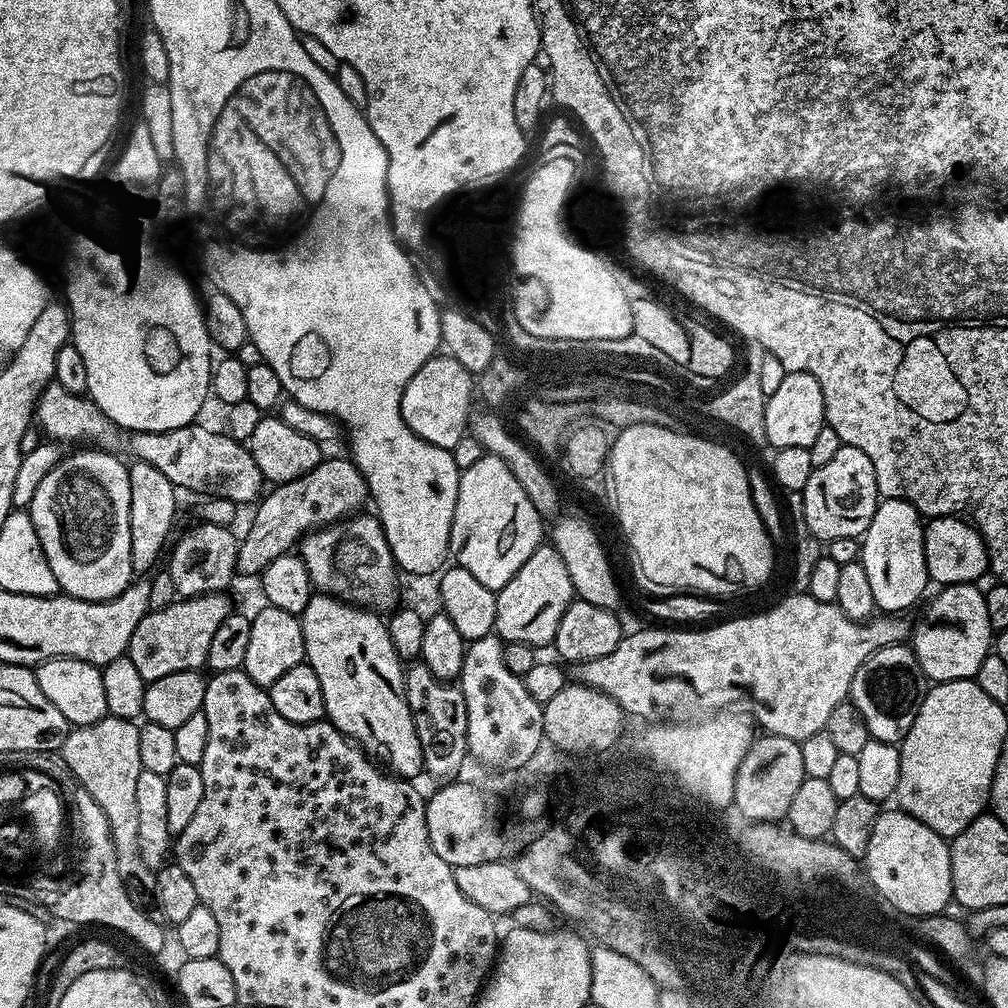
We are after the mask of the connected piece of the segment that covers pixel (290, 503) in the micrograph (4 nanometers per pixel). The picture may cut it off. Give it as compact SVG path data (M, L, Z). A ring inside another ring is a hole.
M344 458L344 460L321 459L320 464L314 466L314 470L302 474L302 478L294 478L285 484L277 484L268 491L263 493L262 499L259 501L257 517L254 518L252 528L239 541L236 549L236 571L242 576L259 577L260 573L266 570L266 566L270 566L270 562L274 562L274 558L289 555L308 533L316 531L317 528L325 528L328 524L336 524L339 520L347 520L349 516L357 515L363 509L360 507L364 503L367 505L370 500L368 483L362 478L356 464L353 464L348 458Z

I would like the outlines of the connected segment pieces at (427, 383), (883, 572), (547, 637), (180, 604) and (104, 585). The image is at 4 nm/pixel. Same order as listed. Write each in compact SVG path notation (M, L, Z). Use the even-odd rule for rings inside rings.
M437 354L426 361L410 382L406 382L400 409L406 426L410 426L414 435L450 450L465 436L469 427L472 398L474 400L473 373L468 372L466 366L454 362L452 356Z
M881 499L862 537L858 563L866 570L877 609L884 614L904 614L930 584L924 553L924 524L916 507L905 500Z
M541 543L540 548L526 558L522 570L496 593L495 635L510 644L522 642L534 649L543 649L543 644L551 645L555 641L558 622L562 622L562 614L566 614L573 599L570 573L566 571L566 562L562 562L562 554L558 554L551 543Z
M224 592L177 598L162 609L148 611L130 634L127 655L146 682L166 678L175 672L195 672L208 663L214 630L230 615L229 597Z
M88 446L85 452L69 451L64 459L38 482L38 490L34 490L34 498L30 505L34 530L42 542L42 550L48 559L50 570L54 570L54 578L60 584L60 592L78 598L79 600L109 600L118 594L122 594L128 589L128 585L133 583L134 573L132 571L132 559L130 558L130 478L128 477L128 464L119 455L95 447Z

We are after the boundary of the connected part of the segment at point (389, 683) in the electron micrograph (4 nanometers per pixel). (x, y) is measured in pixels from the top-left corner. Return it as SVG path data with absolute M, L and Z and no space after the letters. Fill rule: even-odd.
M313 594L306 610L299 617L304 655L314 674L318 674L328 723L333 724L353 744L359 744L365 756L383 766L391 775L397 778L416 778L412 776L421 775L425 771L423 748L419 745L418 734L414 730L414 718L410 714L410 706L404 693L406 668L400 655L394 650L387 623L375 611L355 604L345 604L335 596L323 594Z

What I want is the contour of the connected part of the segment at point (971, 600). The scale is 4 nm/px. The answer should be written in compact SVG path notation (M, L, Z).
M975 583L950 584L939 589L940 592L924 608L920 621L914 624L914 631L910 636L910 647L920 663L924 675L929 681L942 680L971 680L978 674L978 666L994 648L994 633L990 626L990 617L986 614L984 592L976 589Z

